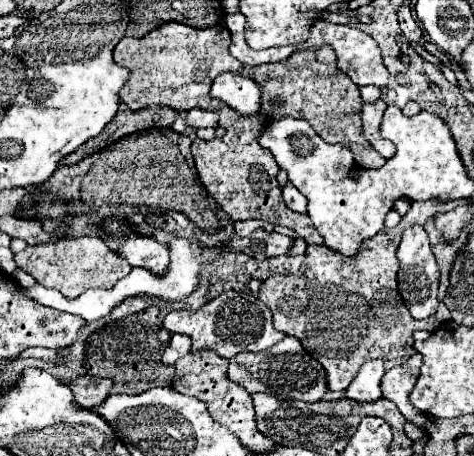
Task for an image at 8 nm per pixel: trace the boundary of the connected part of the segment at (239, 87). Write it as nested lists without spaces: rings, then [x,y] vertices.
[[[219,75],[211,87],[211,97],[225,101],[241,115],[253,115],[259,111],[259,95],[259,85],[241,75]]]

